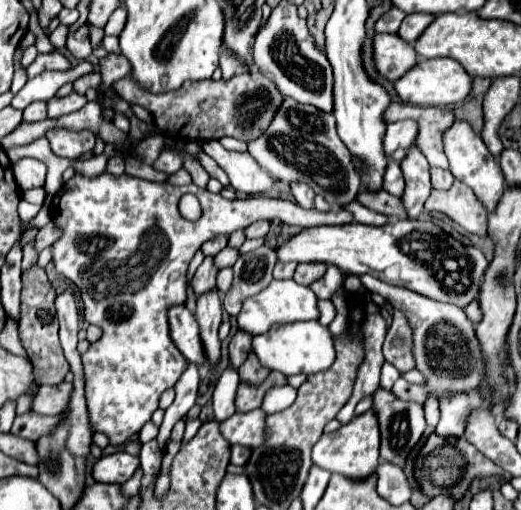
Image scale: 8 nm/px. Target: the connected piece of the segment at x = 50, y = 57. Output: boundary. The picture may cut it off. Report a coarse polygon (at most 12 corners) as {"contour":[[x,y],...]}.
{"contour":[[59,52],[39,54],[27,66],[27,78],[45,70],[69,70],[71,64]]}

